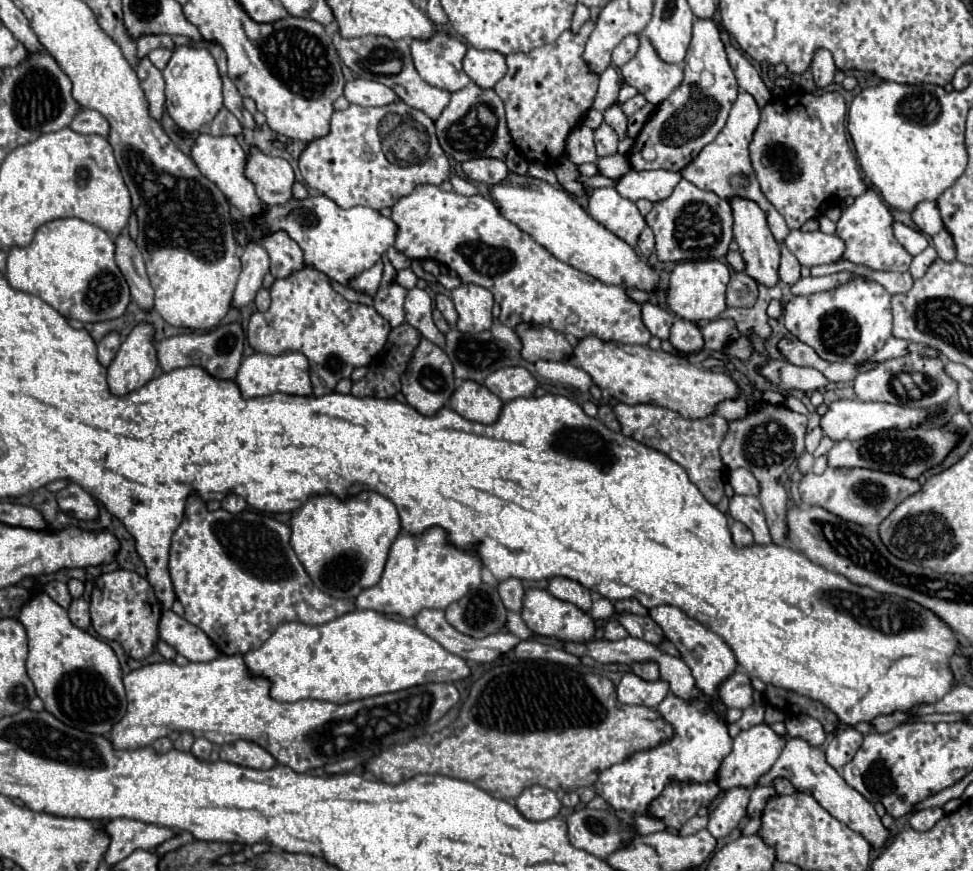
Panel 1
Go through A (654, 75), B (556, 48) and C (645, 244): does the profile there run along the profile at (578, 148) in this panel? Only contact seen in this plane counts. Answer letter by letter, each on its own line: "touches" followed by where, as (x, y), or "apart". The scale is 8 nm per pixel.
A: apart
B: touches (568, 135)
C: apart

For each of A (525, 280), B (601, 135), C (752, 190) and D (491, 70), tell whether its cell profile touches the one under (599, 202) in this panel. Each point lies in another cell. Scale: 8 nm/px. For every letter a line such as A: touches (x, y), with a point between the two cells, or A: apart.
A: apart
B: apart
C: apart
D: apart

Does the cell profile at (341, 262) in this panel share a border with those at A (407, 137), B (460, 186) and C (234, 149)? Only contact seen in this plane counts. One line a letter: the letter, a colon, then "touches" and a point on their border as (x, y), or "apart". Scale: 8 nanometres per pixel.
A: touches (348, 207)
B: apart
C: touches (256, 215)

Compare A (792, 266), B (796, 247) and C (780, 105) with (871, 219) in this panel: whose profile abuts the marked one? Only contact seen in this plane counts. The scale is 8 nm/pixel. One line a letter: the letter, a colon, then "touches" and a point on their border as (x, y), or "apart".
A: apart
B: touches (844, 243)
C: touches (862, 193)

